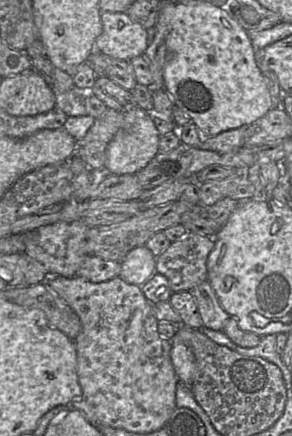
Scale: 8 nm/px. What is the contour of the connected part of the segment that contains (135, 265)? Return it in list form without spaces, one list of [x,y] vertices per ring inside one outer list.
[[[145,245],[132,249],[121,262],[119,277],[128,284],[142,286],[156,272],[156,257]]]

